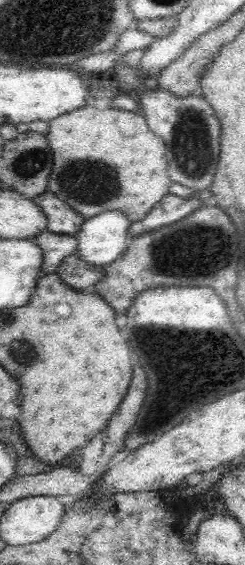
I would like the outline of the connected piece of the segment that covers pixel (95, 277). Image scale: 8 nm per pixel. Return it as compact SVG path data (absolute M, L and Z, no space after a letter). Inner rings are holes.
M72 253L63 259L63 263L57 267L56 274L68 288L78 291L89 291L104 279L103 267L90 265L79 258L77 253Z

